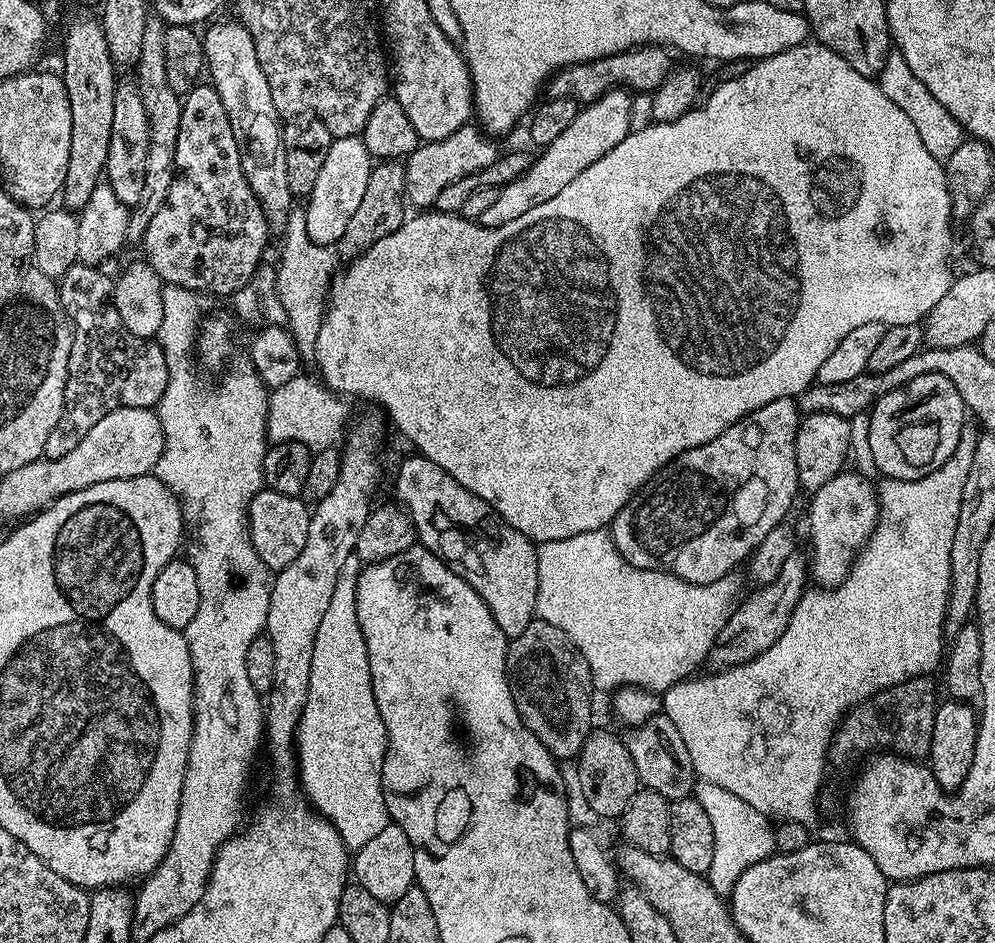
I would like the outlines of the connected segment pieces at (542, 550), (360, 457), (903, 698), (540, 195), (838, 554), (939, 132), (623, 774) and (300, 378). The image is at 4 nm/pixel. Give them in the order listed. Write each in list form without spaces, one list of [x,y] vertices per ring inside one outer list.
[[[604,530],[587,532],[586,534],[578,534],[574,538],[562,538],[554,542],[540,544],[536,550],[536,557],[538,558],[536,616],[541,620],[550,622],[550,626],[558,626],[558,630],[562,630],[562,634],[566,634],[566,638],[570,638],[570,642],[574,642],[574,646],[582,654],[582,658],[586,658],[586,666],[590,666],[592,682],[597,689],[644,688],[647,692],[663,694],[666,689],[674,686],[680,680],[689,679],[699,669],[696,667],[707,661],[709,652],[718,643],[721,632],[724,631],[724,625],[728,621],[729,613],[734,608],[732,599],[736,596],[736,584],[732,578],[725,578],[709,584],[691,584],[667,570],[639,568],[630,562],[626,562],[626,558],[622,558],[622,554],[614,546],[611,535]]]
[[[360,420],[351,425],[350,431],[347,433],[346,439],[342,444],[340,457],[342,458],[342,470],[338,470],[338,482],[334,485],[334,490],[330,490],[330,494],[326,494],[326,498],[322,498],[311,509],[312,517],[310,518],[310,534],[306,534],[306,546],[302,546],[302,554],[298,554],[298,558],[294,558],[294,562],[290,562],[290,566],[286,566],[282,571],[275,573],[274,579],[271,581],[272,589],[270,590],[270,610],[266,614],[266,622],[264,623],[264,632],[270,638],[270,642],[274,642],[274,682],[270,686],[270,690],[266,693],[266,707],[264,710],[264,736],[266,737],[266,752],[272,755],[272,768],[276,771],[276,784],[280,788],[296,788],[298,784],[298,757],[296,755],[296,731],[300,725],[302,718],[302,710],[306,706],[306,694],[310,694],[310,662],[314,662],[314,638],[318,634],[318,626],[322,626],[322,617],[326,614],[326,606],[330,606],[330,597],[334,595],[334,585],[338,582],[338,574],[342,570],[342,566],[346,566],[346,558],[350,558],[356,550],[358,542],[358,534],[362,534],[362,526],[366,526],[366,518],[372,513],[374,501],[372,495],[376,492],[376,479],[380,476],[380,464],[376,461],[376,451],[380,448],[380,424],[376,420]]]
[[[927,675],[912,676],[906,682],[898,682],[898,686],[890,686],[853,706],[832,737],[831,763],[844,768],[855,756],[867,757],[881,750],[909,758],[927,757],[938,703],[936,688],[928,679]]]
[[[615,88],[594,103],[583,105],[569,128],[559,138],[554,138],[554,142],[541,151],[544,153],[540,157],[537,155],[533,159],[532,165],[521,176],[497,191],[494,202],[480,215],[478,223],[487,228],[497,228],[506,222],[514,222],[514,218],[522,218],[526,210],[542,206],[542,202],[550,202],[554,194],[562,194],[562,189],[574,182],[586,166],[594,166],[598,158],[610,154],[610,150],[628,136],[631,106],[632,96],[622,88]]]
[[[842,470],[826,486],[822,486],[817,492],[811,493],[812,505],[808,508],[808,544],[812,547],[810,556],[810,576],[817,580],[817,585],[825,589],[835,588],[848,577],[848,571],[857,558],[861,548],[868,543],[872,531],[876,529],[876,523],[880,520],[880,498],[878,488],[869,477],[860,475],[855,470]]]
[[[889,51],[886,66],[882,66],[878,83],[882,94],[886,94],[886,98],[890,98],[890,102],[894,102],[898,110],[903,110],[910,122],[914,122],[914,130],[918,130],[926,150],[930,150],[934,158],[943,162],[950,158],[950,154],[954,154],[954,150],[958,150],[958,146],[966,138],[964,129],[960,127],[954,114],[950,114],[950,110],[946,110],[946,106],[942,106],[942,102],[938,102],[938,98],[934,98],[934,94],[930,94],[930,90],[926,90],[922,82],[918,82],[918,78],[914,78],[910,66],[906,66],[906,58],[902,58],[900,52]]]
[[[589,732],[586,742],[580,748],[576,780],[580,783],[580,792],[592,812],[600,816],[618,818],[630,806],[630,798],[641,788],[638,770],[634,766],[634,758],[630,758],[630,750],[623,739],[620,740],[612,732]]]
[[[297,374],[290,378],[290,382],[282,382],[282,386],[271,389],[268,397],[268,439],[272,444],[298,442],[312,449],[313,453],[318,453],[323,448],[337,447],[345,439],[350,419],[348,420],[348,408],[340,401],[343,399],[337,393],[322,384],[320,386],[314,377],[304,375]]]

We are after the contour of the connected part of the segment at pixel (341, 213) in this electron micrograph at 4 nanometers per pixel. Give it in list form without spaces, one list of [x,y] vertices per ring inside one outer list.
[[[337,136],[333,139],[330,150],[326,150],[326,162],[322,162],[322,170],[318,170],[314,190],[310,190],[303,205],[306,234],[310,234],[314,242],[339,245],[351,216],[358,211],[358,205],[362,202],[362,194],[366,190],[366,182],[370,182],[373,167],[374,157],[366,150],[360,136]]]

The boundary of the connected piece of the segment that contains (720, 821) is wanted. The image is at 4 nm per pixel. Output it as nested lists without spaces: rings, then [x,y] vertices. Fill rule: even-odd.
[[[697,779],[694,795],[698,802],[702,802],[702,810],[710,814],[710,826],[714,826],[714,862],[710,862],[706,879],[719,896],[727,897],[747,868],[773,855],[776,847],[774,824],[769,817],[754,810],[754,806],[742,802],[738,794],[722,790],[722,786]]]

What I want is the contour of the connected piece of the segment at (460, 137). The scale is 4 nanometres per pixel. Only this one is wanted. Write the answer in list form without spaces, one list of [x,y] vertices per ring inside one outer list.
[[[469,122],[462,125],[457,132],[450,134],[444,140],[430,140],[421,143],[419,148],[406,157],[404,164],[404,195],[407,203],[413,209],[428,210],[433,207],[450,182],[475,172],[481,172],[490,162],[494,162],[498,149],[491,135],[485,134],[475,123]]]

